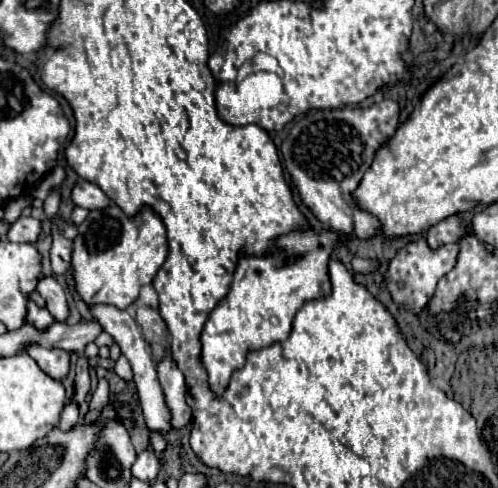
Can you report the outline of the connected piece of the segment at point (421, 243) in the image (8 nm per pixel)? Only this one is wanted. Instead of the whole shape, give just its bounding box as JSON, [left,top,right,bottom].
[386,237,459,315]

